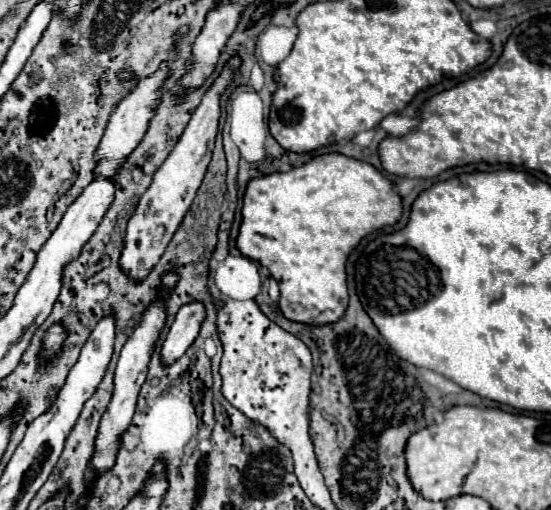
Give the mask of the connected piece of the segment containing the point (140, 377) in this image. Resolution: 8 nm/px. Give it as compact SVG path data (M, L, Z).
M154 303L146 309L146 313L142 315L140 323L136 325L134 333L130 335L130 339L126 341L120 359L118 359L118 367L116 367L116 375L114 375L114 395L106 407L106 413L102 415L96 439L94 439L94 455L88 461L88 467L92 471L92 479L98 479L104 471L110 471L116 463L116 453L120 449L120 439L126 433L126 429L130 427L130 421L134 417L134 409L136 409L136 401L138 401L138 391L146 379L148 373L148 361L150 355L154 351L154 343L164 327L166 321L166 313L164 307L160 303Z

